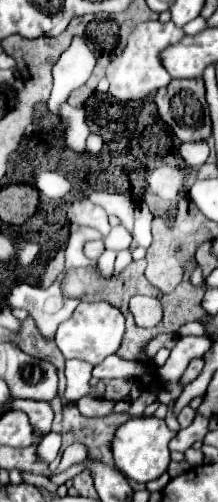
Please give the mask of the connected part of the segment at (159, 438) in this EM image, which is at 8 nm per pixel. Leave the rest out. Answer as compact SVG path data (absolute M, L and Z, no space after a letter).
M148 416L148 418L132 418L132 420L124 422L114 432L114 438L112 438L112 444L110 444L116 468L126 478L130 478L134 482L144 482L146 484L146 482L158 478L168 468L168 462L170 462L168 442L172 438L174 438L174 432L168 430L168 426L162 418Z

